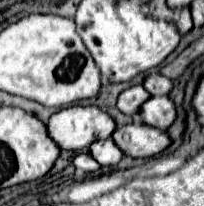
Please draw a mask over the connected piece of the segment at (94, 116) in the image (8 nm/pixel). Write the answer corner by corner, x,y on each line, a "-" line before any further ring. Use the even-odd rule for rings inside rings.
82,105
66,107
54,113
46,123
48,137
58,143
62,151
80,151
94,141
108,139
114,127
116,125
108,113
98,107

